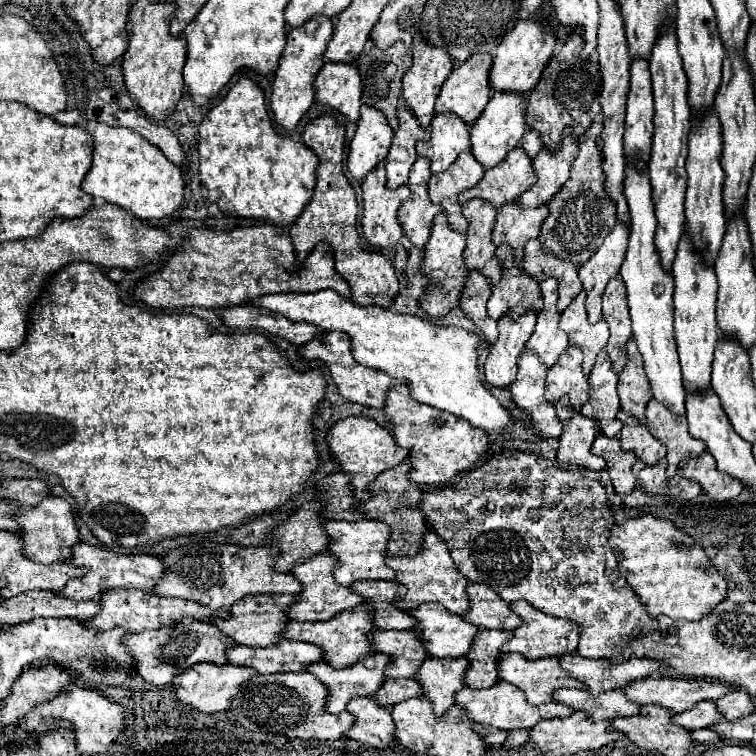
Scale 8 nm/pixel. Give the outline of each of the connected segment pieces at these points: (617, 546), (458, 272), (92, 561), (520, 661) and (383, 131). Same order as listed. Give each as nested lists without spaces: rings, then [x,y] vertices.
[[[643,515],[637,519],[629,519],[621,525],[615,525],[611,529],[611,549],[619,553],[617,559],[627,569],[627,581],[647,605],[651,617],[667,615],[671,619],[685,619],[685,621],[703,619],[703,615],[709,615],[717,607],[717,603],[721,603],[727,597],[727,581],[719,575],[717,567],[705,555],[703,547],[667,519]]]
[[[439,213],[433,221],[433,229],[431,229],[431,237],[427,241],[427,247],[425,247],[425,257],[423,257],[423,263],[421,263],[421,269],[427,277],[431,279],[437,279],[433,281],[427,297],[423,299],[421,307],[433,315],[433,317],[439,317],[439,315],[445,315],[449,313],[453,307],[459,305],[459,295],[463,295],[463,283],[467,281],[467,265],[463,263],[463,247],[465,247],[465,235],[455,231],[449,223],[447,223],[447,215],[445,213]]]
[[[77,543],[73,547],[71,563],[89,569],[83,579],[73,579],[59,591],[59,595],[75,599],[75,601],[87,601],[87,599],[93,599],[95,595],[99,595],[99,591],[117,589],[117,587],[139,589],[139,591],[151,593],[155,583],[159,583],[159,579],[163,577],[163,559],[161,557],[141,555],[141,553],[137,553],[137,555],[123,555],[123,553],[107,551],[107,549],[101,549],[101,547],[93,547],[89,543]]]
[[[503,653],[499,657],[499,679],[523,689],[527,701],[533,705],[553,703],[557,689],[587,687],[575,677],[569,677],[567,671],[561,667],[559,659],[543,657],[537,661],[529,661],[523,659],[523,655],[519,653]]]
[[[361,107],[361,117],[357,121],[357,133],[349,145],[347,167],[355,179],[363,179],[377,163],[385,161],[393,129],[389,127],[385,115],[375,107]]]

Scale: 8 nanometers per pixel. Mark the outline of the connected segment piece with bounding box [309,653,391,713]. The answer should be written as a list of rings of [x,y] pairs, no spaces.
[[[383,653],[367,655],[345,669],[333,669],[329,663],[319,661],[309,667],[309,673],[329,687],[327,711],[343,713],[353,697],[367,697],[379,691],[385,681],[385,669],[391,665],[389,661],[391,657]]]

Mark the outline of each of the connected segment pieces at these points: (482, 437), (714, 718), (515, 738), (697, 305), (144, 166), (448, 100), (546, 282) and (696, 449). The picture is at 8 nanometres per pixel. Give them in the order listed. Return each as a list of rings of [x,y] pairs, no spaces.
[[[403,383],[395,385],[389,391],[383,411],[387,421],[393,425],[395,441],[411,451],[411,481],[419,485],[445,485],[451,479],[465,475],[479,463],[479,459],[489,447],[489,437],[483,429],[471,427],[467,421],[461,421],[451,413],[435,411],[435,407],[427,407],[425,403],[411,399],[411,393]]]
[[[701,701],[691,711],[677,713],[673,717],[673,723],[679,723],[685,729],[703,729],[703,727],[711,727],[719,721],[725,721],[725,719],[723,719],[723,715],[719,715],[719,709],[715,707],[713,701]]]
[[[513,729],[513,731],[507,733],[507,741],[503,745],[507,749],[511,749],[511,747],[519,747],[519,745],[523,745],[527,741],[529,741],[529,729]]]
[[[683,231],[677,255],[673,261],[673,279],[675,279],[675,341],[683,369],[683,385],[687,391],[703,391],[711,385],[711,361],[713,349],[719,339],[715,303],[717,303],[717,277],[713,267],[703,267],[699,255],[691,251],[691,239]]]
[[[99,123],[93,131],[93,165],[83,179],[83,191],[95,199],[105,199],[129,209],[139,219],[163,219],[179,209],[185,195],[181,169],[171,163],[159,147],[127,127]]]
[[[473,53],[465,63],[457,65],[441,87],[435,113],[453,111],[465,123],[473,123],[491,99],[491,85],[487,83],[489,69],[489,53]]]
[[[543,279],[539,283],[541,291],[543,291],[543,299],[545,299],[545,307],[543,311],[537,313],[537,325],[533,335],[529,337],[529,341],[525,343],[527,349],[535,349],[541,357],[541,361],[551,367],[557,363],[559,355],[569,347],[569,339],[567,335],[563,335],[563,331],[559,331],[559,319],[561,313],[555,307],[557,303],[557,287],[559,283],[555,283],[555,279]]]
[[[651,399],[647,405],[647,427],[667,447],[669,477],[675,475],[681,459],[697,457],[705,451],[703,441],[689,435],[685,415],[671,415],[671,411],[667,411],[657,399]]]

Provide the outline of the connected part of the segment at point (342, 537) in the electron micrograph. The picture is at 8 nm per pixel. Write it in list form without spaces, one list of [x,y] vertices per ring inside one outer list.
[[[327,521],[325,529],[329,537],[333,539],[329,553],[333,553],[339,559],[339,565],[335,567],[335,581],[339,585],[349,587],[355,581],[373,581],[373,579],[385,579],[393,581],[395,571],[387,567],[387,543],[391,529],[383,521]]]

